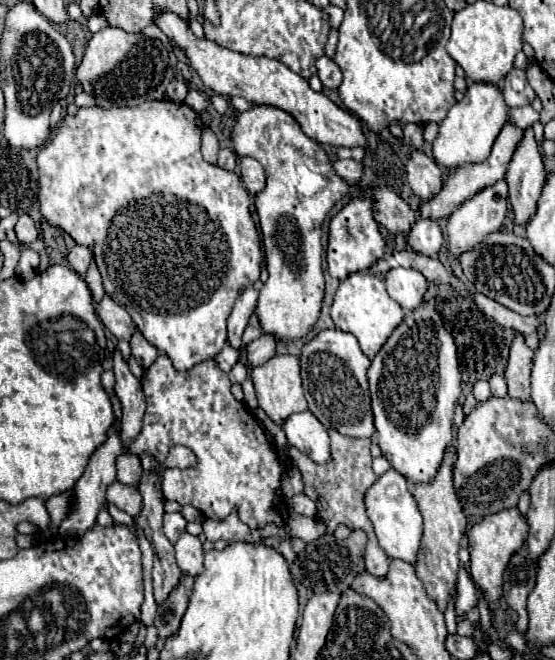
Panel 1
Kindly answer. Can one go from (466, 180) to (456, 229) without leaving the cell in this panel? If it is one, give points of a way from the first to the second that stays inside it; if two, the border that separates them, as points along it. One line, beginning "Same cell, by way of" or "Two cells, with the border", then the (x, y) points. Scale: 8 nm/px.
Two cells, with the border (444, 222), (446, 219), (449, 219), (453, 210), (462, 204), (462, 201), (468, 200), (483, 188), (493, 186), (499, 180), (504, 179)

